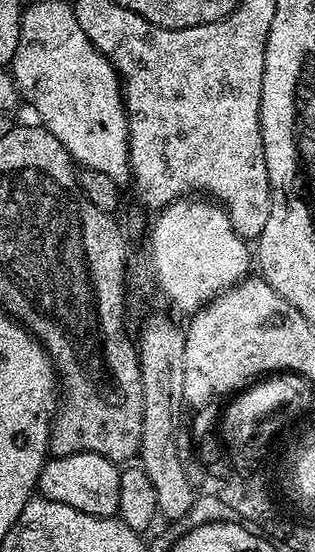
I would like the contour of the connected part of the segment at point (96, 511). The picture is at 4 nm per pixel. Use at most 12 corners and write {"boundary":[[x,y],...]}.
{"boundary":[[83,450],[49,457],[39,497],[119,515],[121,467]]}

